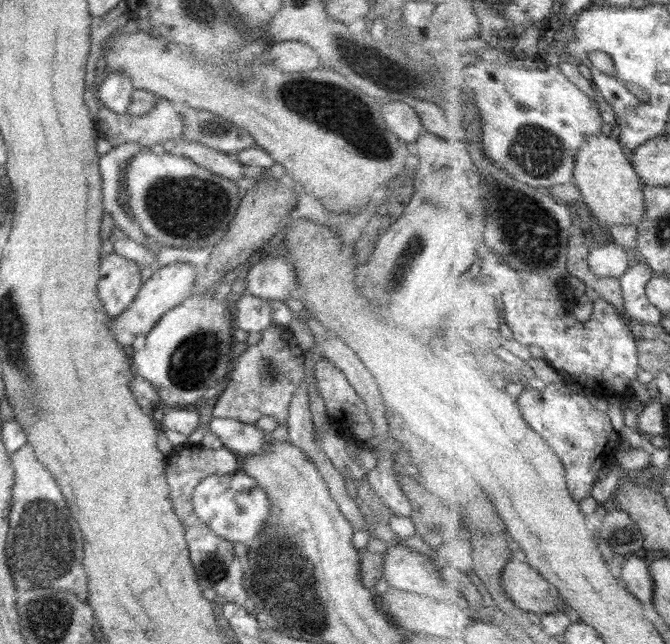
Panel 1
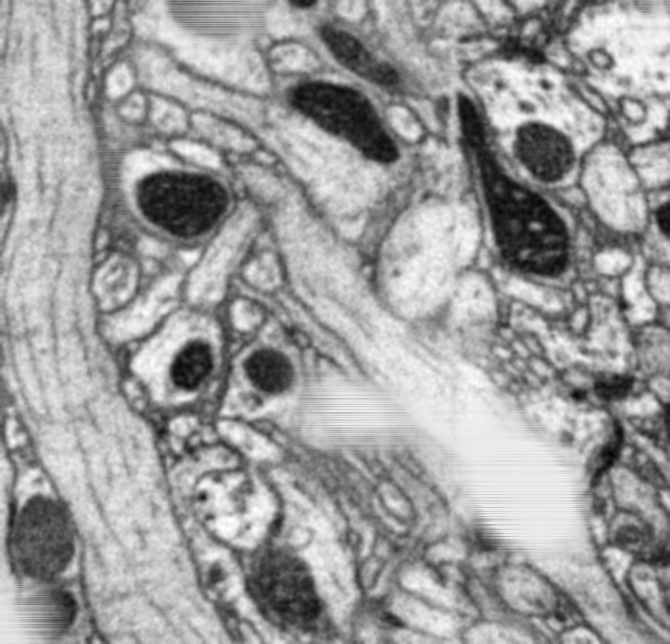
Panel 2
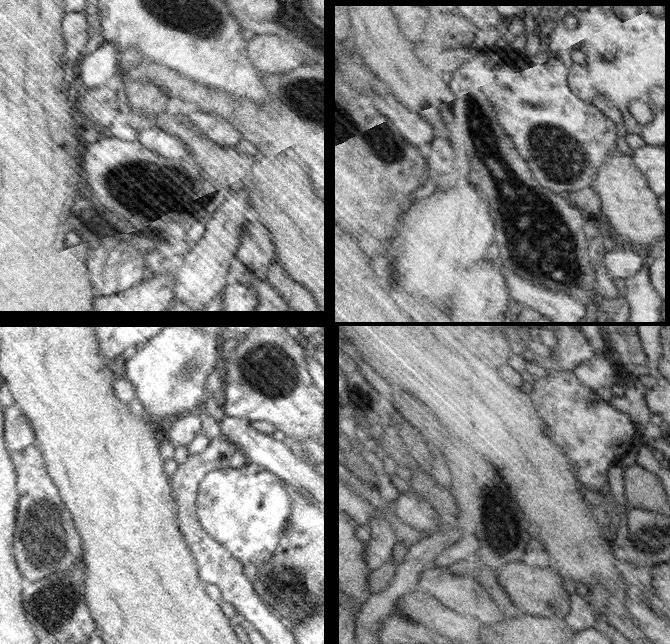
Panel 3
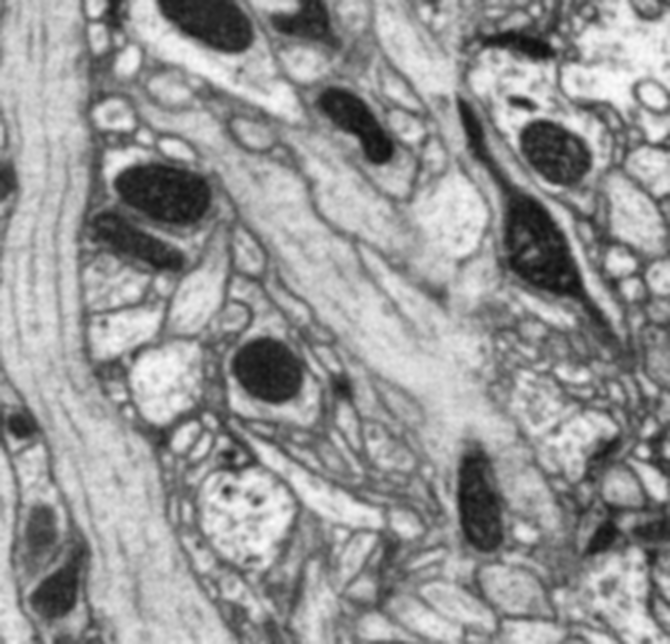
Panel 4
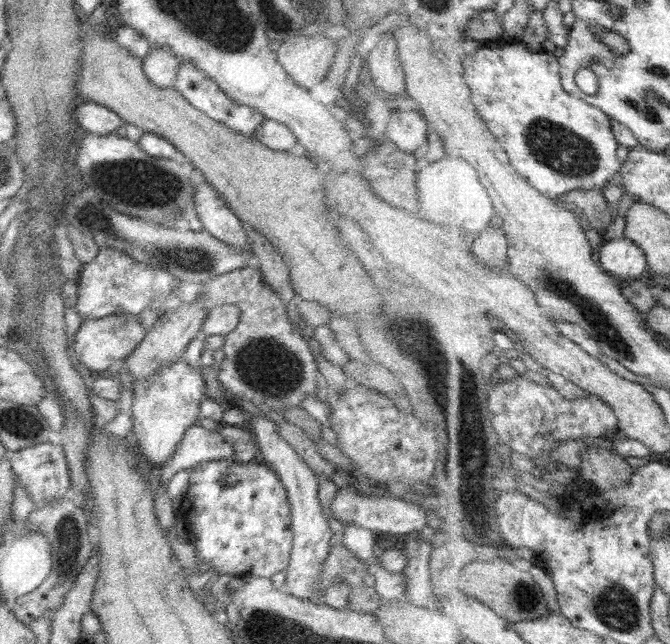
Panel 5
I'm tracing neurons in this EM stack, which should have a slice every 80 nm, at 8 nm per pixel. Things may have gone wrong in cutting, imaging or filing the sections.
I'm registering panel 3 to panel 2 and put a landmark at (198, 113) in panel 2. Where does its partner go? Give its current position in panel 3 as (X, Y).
(174, 106)

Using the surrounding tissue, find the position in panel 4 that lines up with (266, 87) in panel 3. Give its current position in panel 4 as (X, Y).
(290, 94)

